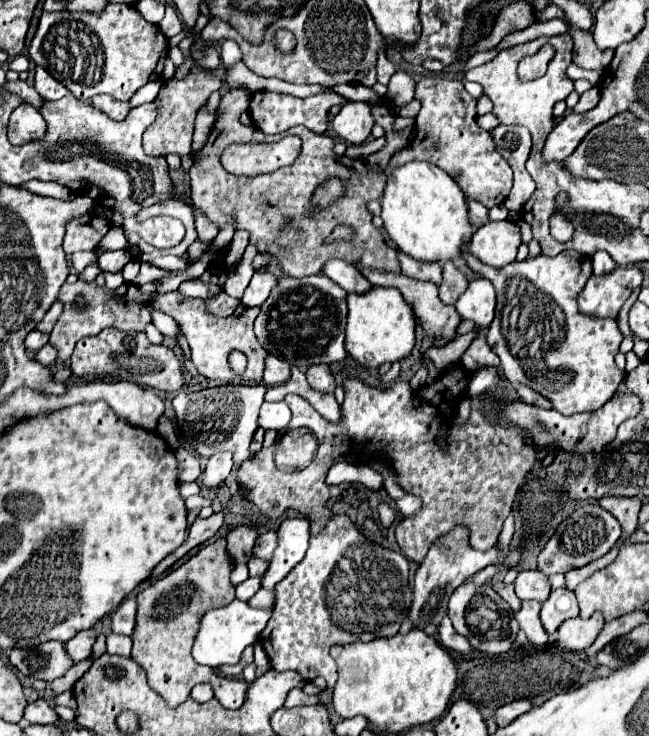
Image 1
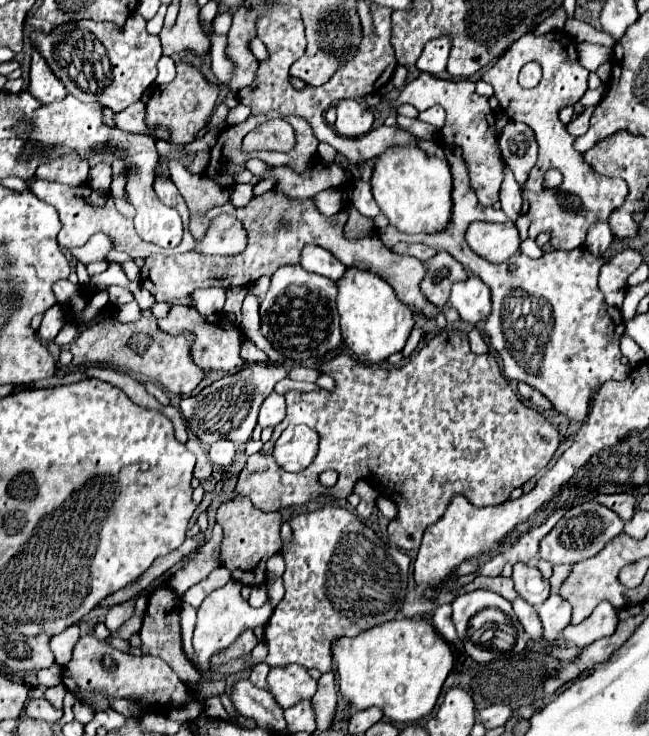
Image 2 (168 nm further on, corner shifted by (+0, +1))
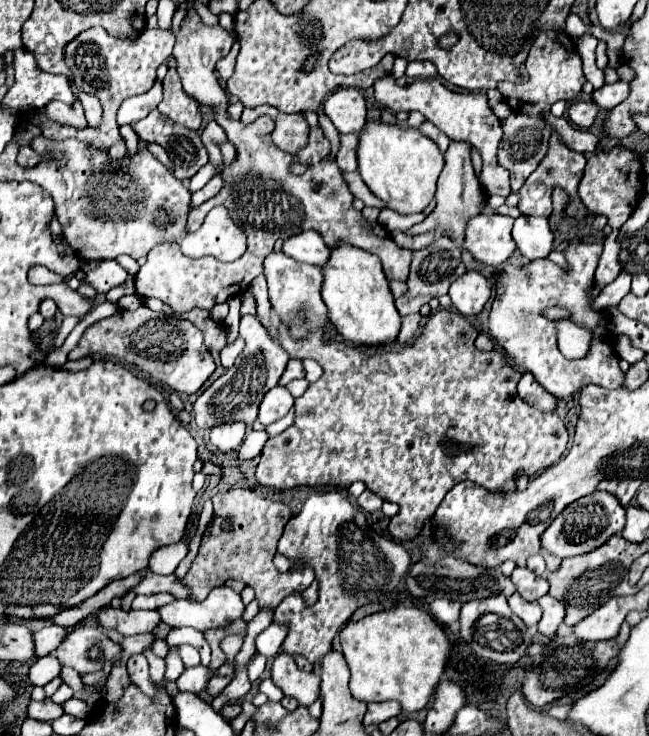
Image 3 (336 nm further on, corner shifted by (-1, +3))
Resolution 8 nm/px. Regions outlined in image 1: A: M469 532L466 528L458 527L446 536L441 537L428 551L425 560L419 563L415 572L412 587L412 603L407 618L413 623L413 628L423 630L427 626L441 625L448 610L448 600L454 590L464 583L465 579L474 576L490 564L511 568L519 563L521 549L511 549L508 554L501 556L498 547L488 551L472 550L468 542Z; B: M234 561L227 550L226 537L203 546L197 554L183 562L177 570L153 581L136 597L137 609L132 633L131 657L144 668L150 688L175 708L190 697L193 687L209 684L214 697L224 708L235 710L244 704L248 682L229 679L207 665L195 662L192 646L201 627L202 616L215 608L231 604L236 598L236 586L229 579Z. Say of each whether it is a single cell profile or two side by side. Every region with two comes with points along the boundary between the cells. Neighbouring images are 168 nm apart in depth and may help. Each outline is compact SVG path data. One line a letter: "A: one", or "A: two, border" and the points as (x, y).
A: one
B: one

